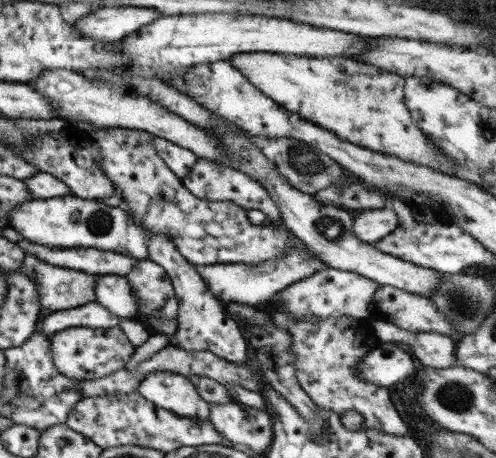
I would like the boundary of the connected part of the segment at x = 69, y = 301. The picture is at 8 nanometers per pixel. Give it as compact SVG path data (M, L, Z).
M26 253L21 272L38 285L38 303L42 311L60 311L80 307L94 299L94 277L82 271L54 267Z

